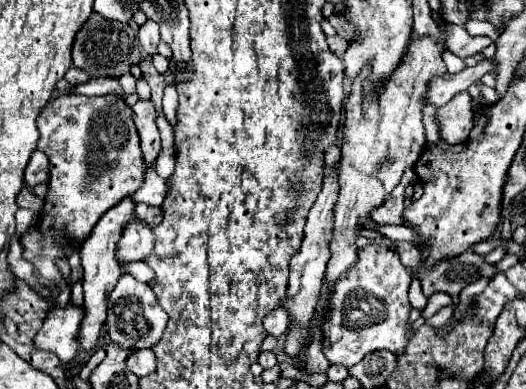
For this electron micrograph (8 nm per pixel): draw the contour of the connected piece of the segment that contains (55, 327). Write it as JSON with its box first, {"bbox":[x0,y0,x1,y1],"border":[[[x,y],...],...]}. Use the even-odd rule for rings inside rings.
{"bbox":[34,304,84,366],"border":[[[68,304],[66,308],[54,306],[46,316],[40,332],[34,336],[34,348],[54,352],[62,364],[76,366],[80,362],[78,354],[78,330],[84,318],[84,310]]]}

